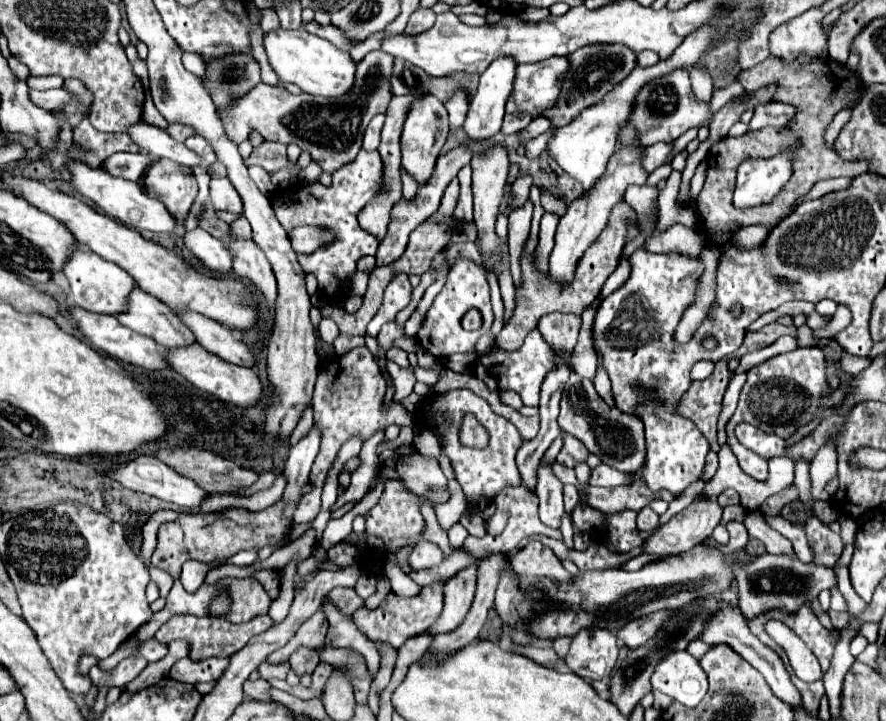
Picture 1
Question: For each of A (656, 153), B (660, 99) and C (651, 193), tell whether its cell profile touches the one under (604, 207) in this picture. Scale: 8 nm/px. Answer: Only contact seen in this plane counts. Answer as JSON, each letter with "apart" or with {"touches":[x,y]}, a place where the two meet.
{"A":{"touches":[641,164]},"B":{"touches":[632,146]},"C":{"touches":[629,186]}}

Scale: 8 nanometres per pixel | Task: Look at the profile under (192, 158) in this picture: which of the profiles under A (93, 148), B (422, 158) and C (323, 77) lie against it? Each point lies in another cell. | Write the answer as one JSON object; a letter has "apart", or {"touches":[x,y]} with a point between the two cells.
{"A":{"touches":[133,140]},"B":"apart","C":"apart"}

